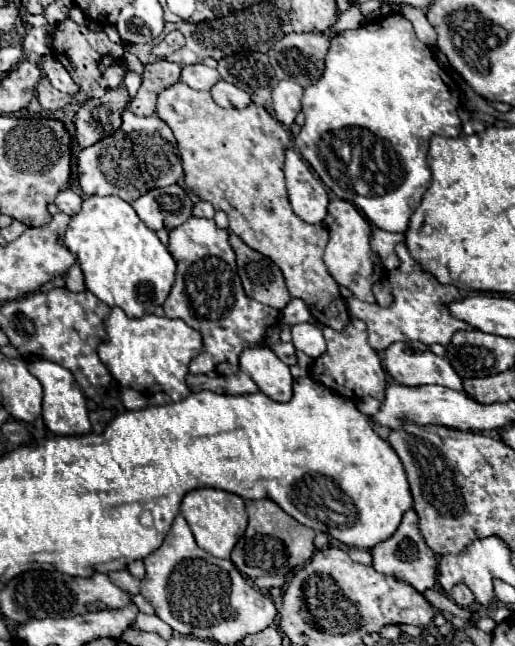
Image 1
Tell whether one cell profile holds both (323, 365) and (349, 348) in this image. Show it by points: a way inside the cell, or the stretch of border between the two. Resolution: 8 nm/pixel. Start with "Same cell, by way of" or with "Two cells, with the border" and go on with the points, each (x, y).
Same cell, by way of (339, 362)

